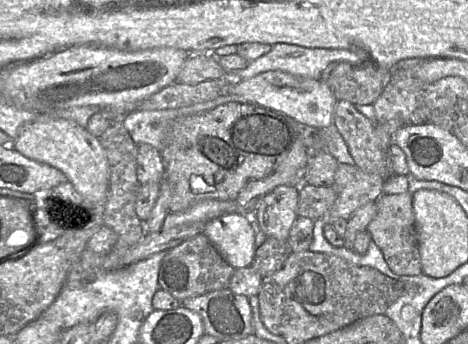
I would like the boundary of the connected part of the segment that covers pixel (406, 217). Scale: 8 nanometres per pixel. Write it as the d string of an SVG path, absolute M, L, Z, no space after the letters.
M409 191L401 194L383 194L377 201L377 213L367 226L367 231L394 273L409 276L422 273L412 194Z

